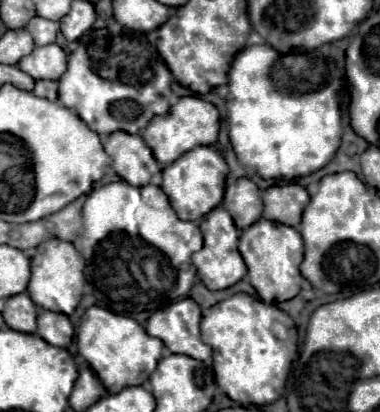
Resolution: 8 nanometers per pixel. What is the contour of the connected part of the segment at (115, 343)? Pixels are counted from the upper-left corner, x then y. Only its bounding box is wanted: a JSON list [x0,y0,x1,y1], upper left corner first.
[76,306,163,394]

